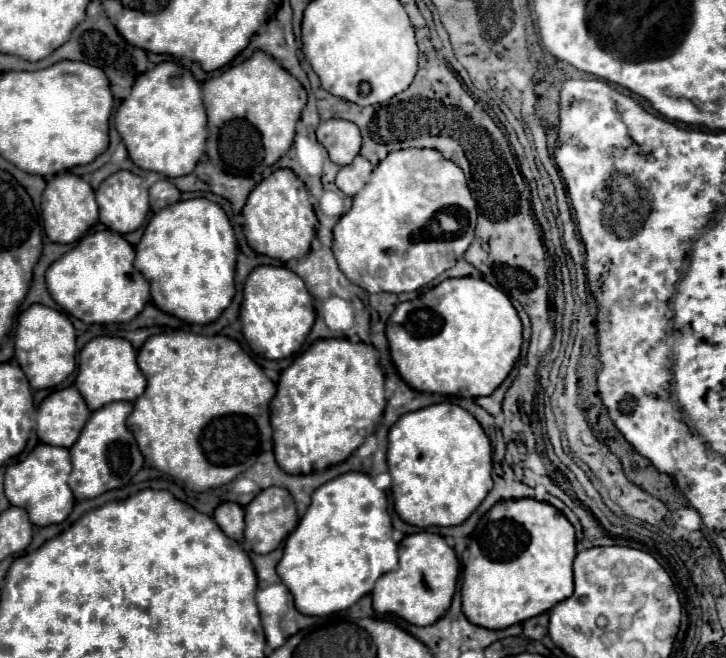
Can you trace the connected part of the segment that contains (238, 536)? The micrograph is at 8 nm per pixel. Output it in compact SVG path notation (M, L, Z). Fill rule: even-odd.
M225 502L221 504L215 514L213 514L213 520L217 522L217 526L233 540L237 542L243 542L243 528L245 528L245 522L243 522L243 508L235 502Z

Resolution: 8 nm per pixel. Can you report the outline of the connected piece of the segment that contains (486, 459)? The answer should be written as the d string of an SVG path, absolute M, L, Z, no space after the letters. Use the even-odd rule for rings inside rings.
M433 404L409 414L403 414L399 422L389 430L389 450L387 450L389 474L393 478L391 494L395 500L395 512L407 524L429 528L429 526L457 526L463 524L485 500L491 480L491 442L485 436L481 424L457 404Z

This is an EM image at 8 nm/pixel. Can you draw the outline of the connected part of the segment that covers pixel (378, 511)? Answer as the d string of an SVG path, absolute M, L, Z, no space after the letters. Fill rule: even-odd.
M347 472L317 488L311 496L311 506L301 518L297 530L289 534L283 558L277 564L277 574L293 594L297 610L307 616L329 616L333 612L347 610L359 598L369 594L379 576L397 568L397 544L393 542L391 534L393 526L387 514L385 492L379 490L373 478L367 474Z

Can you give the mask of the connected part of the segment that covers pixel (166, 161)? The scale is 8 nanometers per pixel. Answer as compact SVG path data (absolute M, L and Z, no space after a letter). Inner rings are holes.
M161 62L141 74L115 114L115 128L127 146L131 160L167 178L187 176L195 170L205 152L207 114L201 100L201 84L193 74L175 62Z

